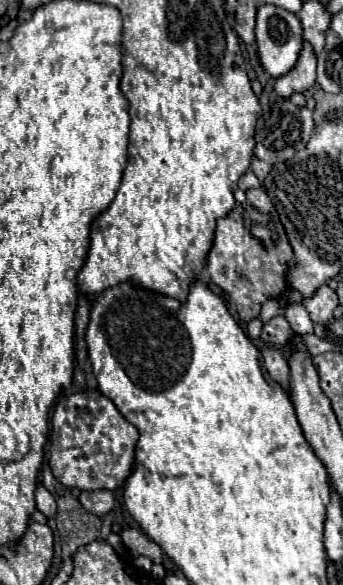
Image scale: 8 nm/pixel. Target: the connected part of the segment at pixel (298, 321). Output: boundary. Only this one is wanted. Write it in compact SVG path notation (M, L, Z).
M288 305L286 309L286 319L290 323L290 327L294 329L294 333L314 333L312 321L308 317L308 311L302 305Z

